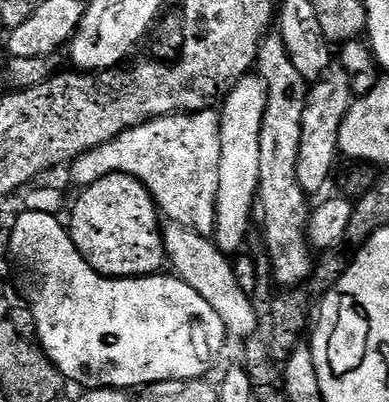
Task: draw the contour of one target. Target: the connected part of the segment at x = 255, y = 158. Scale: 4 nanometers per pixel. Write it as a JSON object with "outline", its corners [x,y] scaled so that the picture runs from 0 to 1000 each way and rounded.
{"outline":[[[640,187],[589,221],[573,244],[566,284],[566,393],[560,396],[560,485],[555,488],[555,612],[578,634],[620,627],[638,567],[648,560],[648,520],[661,517],[668,475],[663,346],[674,336],[674,286],[684,276],[684,216],[666,189]]]}

